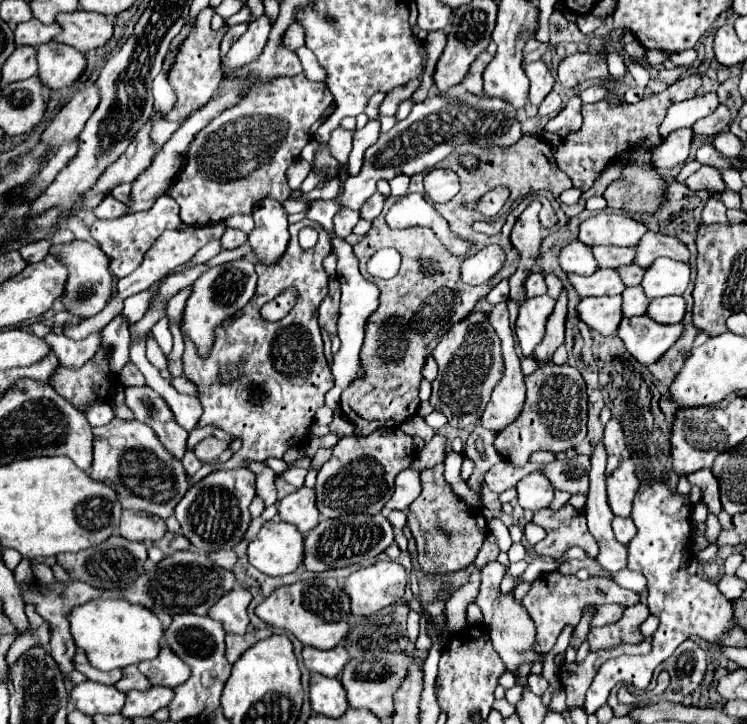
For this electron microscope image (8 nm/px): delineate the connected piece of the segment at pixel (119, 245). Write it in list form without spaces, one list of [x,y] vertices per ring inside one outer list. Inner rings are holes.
[[[164,194],[156,200],[156,204],[146,210],[146,212],[136,212],[136,214],[130,214],[130,218],[120,218],[120,220],[96,220],[90,228],[90,234],[92,238],[98,242],[98,246],[108,254],[112,256],[112,274],[116,278],[124,278],[128,276],[130,272],[134,272],[134,268],[138,268],[138,264],[142,262],[142,256],[146,252],[146,248],[150,248],[150,244],[154,244],[154,240],[166,230],[178,230],[178,204],[172,196]],[[128,250],[130,250],[130,258],[128,258]]]

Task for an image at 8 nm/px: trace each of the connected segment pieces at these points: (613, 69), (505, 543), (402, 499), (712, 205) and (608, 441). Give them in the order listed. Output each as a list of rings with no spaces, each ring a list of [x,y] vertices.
[[[606,54],[608,58],[608,70],[614,78],[622,78],[626,74],[626,64],[624,64],[624,58],[620,54]]]
[[[494,517],[488,522],[488,529],[496,537],[500,550],[507,552],[513,543],[508,528],[500,519]]]
[[[406,468],[396,476],[396,492],[386,506],[392,510],[406,510],[416,496],[420,496],[420,474],[414,468]]]
[[[711,196],[702,211],[701,224],[729,224],[726,217],[726,211],[727,208],[724,206],[724,204],[722,204],[720,200]]]
[[[610,420],[606,424],[606,430],[604,430],[604,446],[606,446],[606,452],[608,452],[608,466],[606,466],[606,476],[610,476],[620,462],[624,462],[630,452],[626,448],[626,442],[624,442],[624,436],[622,436],[622,426],[618,424],[618,420]]]

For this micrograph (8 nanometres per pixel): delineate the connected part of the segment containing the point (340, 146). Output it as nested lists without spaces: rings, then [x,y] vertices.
[[[338,128],[330,142],[328,142],[328,148],[330,148],[330,154],[340,162],[340,164],[346,164],[348,162],[348,154],[350,154],[350,148],[352,148],[352,132],[350,130],[344,130],[344,128]]]

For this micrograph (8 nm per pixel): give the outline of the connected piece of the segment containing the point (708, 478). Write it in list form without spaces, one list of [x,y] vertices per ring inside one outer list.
[[[706,468],[702,472],[694,472],[688,476],[688,482],[692,486],[700,486],[702,490],[702,502],[708,506],[710,514],[720,514],[722,506],[720,506],[720,494],[718,494],[718,482],[714,480],[712,472]]]

